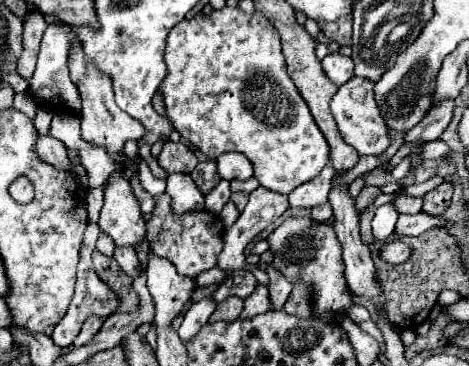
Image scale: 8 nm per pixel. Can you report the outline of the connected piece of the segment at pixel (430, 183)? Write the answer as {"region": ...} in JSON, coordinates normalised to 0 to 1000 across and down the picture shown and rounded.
{"region":[[[925,481],[904,500],[883,500],[881,505],[868,508],[859,516],[861,527],[878,538],[902,538],[915,522],[934,511],[947,489],[936,481]]]}

